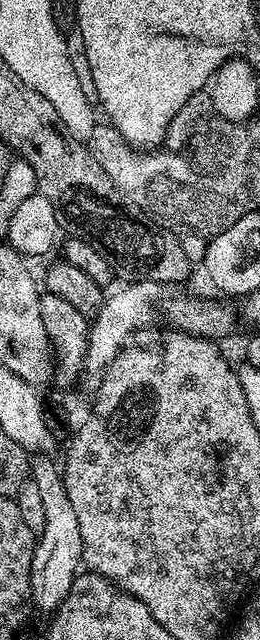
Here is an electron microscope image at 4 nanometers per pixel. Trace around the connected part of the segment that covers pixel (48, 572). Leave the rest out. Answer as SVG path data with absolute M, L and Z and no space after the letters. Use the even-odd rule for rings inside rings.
M49 457L38 458L32 464L31 474L31 480L41 498L45 523L36 538L30 571L31 594L29 597L32 604L35 603L37 608L47 611L47 613L55 610L67 595L74 575L80 570L83 555L83 542L81 541L81 531L78 528L77 513L70 504L62 472L58 464L54 464L51 459Z

